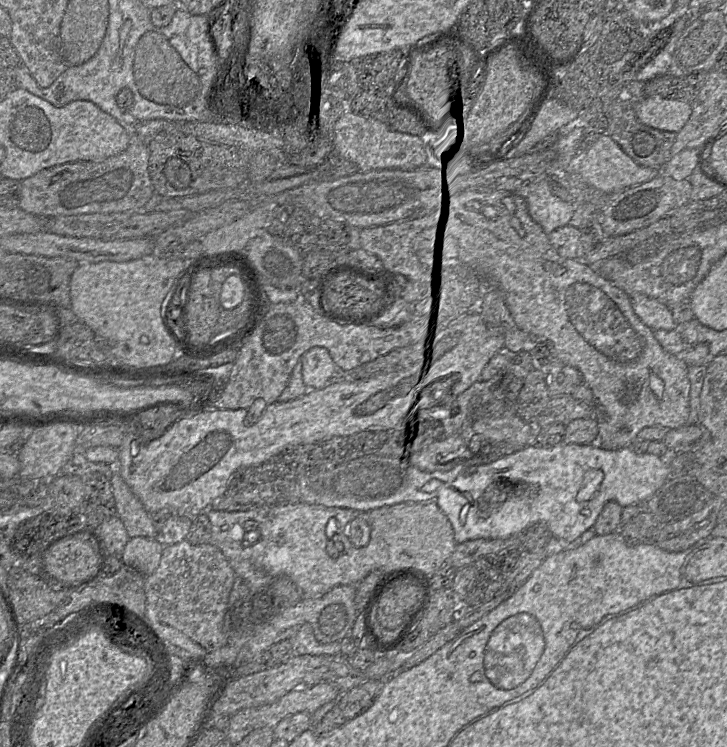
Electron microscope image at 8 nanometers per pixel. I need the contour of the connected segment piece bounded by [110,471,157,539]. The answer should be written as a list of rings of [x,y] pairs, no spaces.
[[[115,471],[110,484],[115,499],[116,515],[122,521],[129,538],[155,539],[157,530],[153,525],[151,514],[145,509],[118,471]]]

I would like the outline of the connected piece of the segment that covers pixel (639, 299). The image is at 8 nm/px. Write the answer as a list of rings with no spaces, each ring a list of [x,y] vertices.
[[[631,295],[630,297],[635,314],[652,330],[677,328],[671,308],[666,304],[646,295]]]

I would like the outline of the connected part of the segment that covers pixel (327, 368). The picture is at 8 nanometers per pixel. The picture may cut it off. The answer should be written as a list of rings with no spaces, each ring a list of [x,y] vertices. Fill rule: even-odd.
[[[325,348],[309,349],[300,361],[302,363],[302,379],[308,390],[322,389],[335,380],[338,369]]]

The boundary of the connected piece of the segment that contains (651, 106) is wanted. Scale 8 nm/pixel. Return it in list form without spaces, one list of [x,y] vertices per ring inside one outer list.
[[[661,95],[644,96],[636,101],[636,115],[652,128],[679,133],[692,114],[692,103]]]

